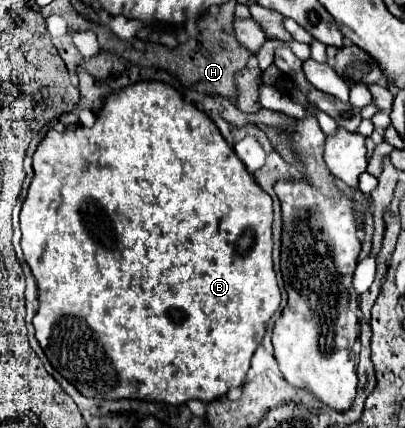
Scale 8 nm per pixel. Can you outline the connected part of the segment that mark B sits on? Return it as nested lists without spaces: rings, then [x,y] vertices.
[[[138,81],[134,85],[128,85],[120,91],[110,93],[100,111],[96,113],[96,123],[94,127],[84,127],[78,125],[74,129],[66,127],[64,131],[54,131],[50,129],[46,133],[46,137],[38,143],[36,153],[32,157],[32,167],[34,167],[34,179],[30,183],[26,201],[22,205],[20,211],[20,229],[22,229],[22,239],[20,239],[20,247],[24,251],[24,261],[30,265],[32,275],[36,277],[38,283],[38,313],[34,317],[34,329],[36,329],[36,339],[42,347],[42,351],[46,353],[48,361],[52,363],[52,367],[64,377],[68,379],[80,393],[84,393],[86,397],[102,397],[102,399],[144,399],[144,401],[162,401],[162,403],[172,403],[172,405],[182,405],[190,399],[200,399],[200,401],[214,401],[222,395],[228,393],[228,389],[232,387],[240,387],[244,383],[244,377],[250,369],[250,359],[256,351],[256,347],[260,345],[264,333],[266,333],[266,323],[270,321],[270,317],[276,313],[276,309],[280,307],[280,289],[276,285],[276,273],[272,267],[272,197],[254,181],[254,177],[248,173],[248,169],[244,167],[244,163],[240,161],[240,157],[236,155],[236,151],[232,149],[232,145],[222,137],[222,133],[218,131],[218,127],[214,125],[214,121],[198,107],[194,107],[192,103],[184,101],[184,97],[168,83],[164,81]]]

